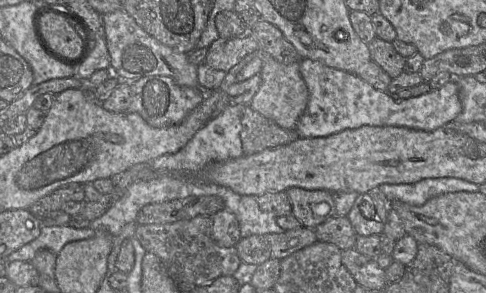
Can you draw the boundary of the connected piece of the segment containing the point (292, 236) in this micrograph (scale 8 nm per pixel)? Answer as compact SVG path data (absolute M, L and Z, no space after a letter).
M301 226L283 233L265 235L271 248L271 258L282 260L318 241L315 230Z

